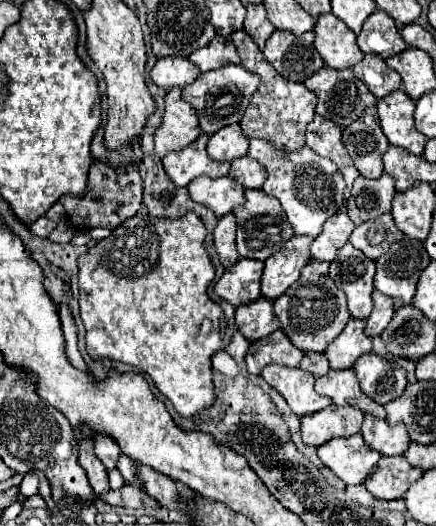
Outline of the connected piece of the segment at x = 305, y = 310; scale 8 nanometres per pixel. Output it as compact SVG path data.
M310 260L294 286L290 286L280 298L274 300L274 314L282 322L282 330L292 340L292 344L304 352L324 352L326 346L342 332L342 326L350 320L346 310L346 296L334 280L328 276L328 262Z

